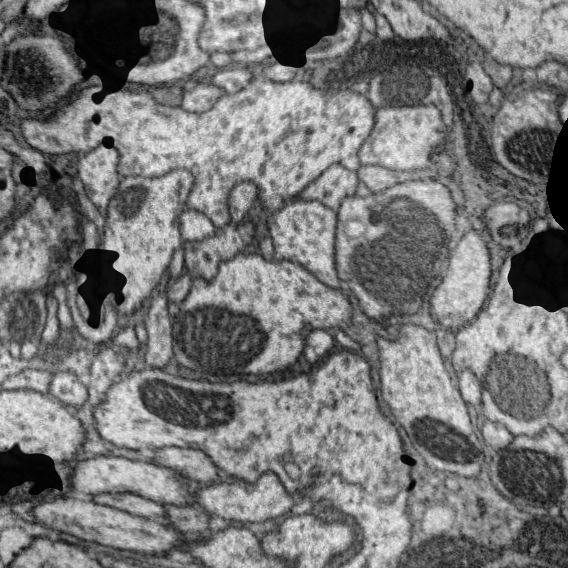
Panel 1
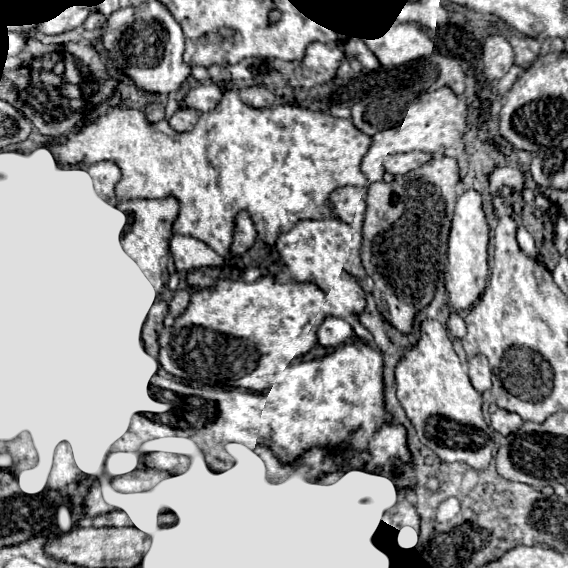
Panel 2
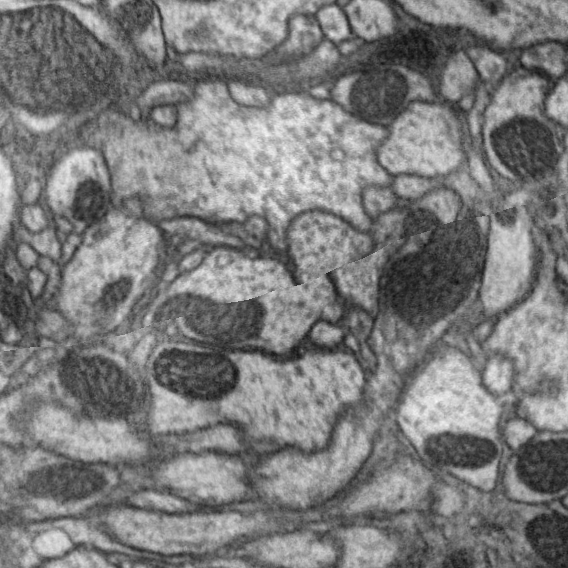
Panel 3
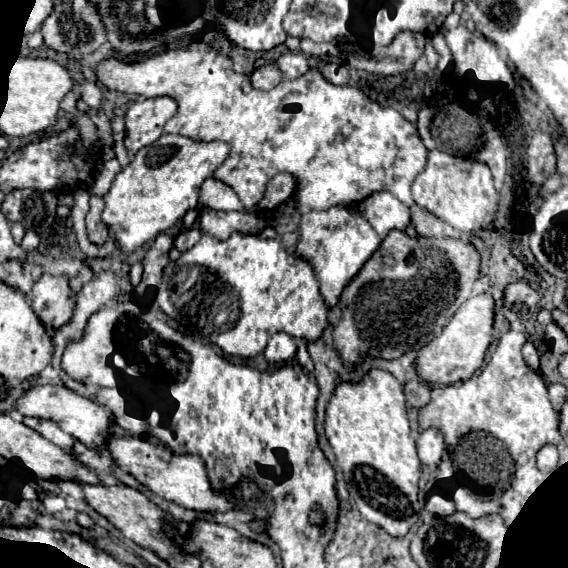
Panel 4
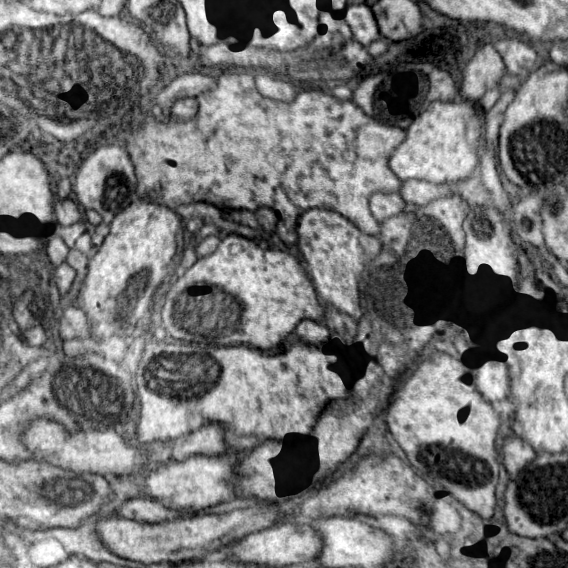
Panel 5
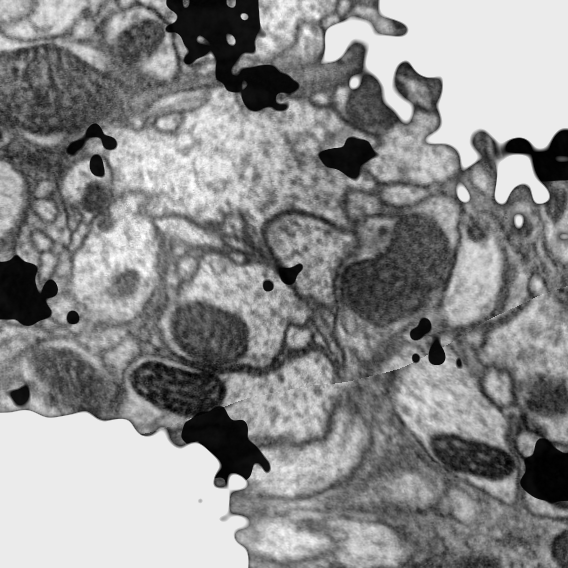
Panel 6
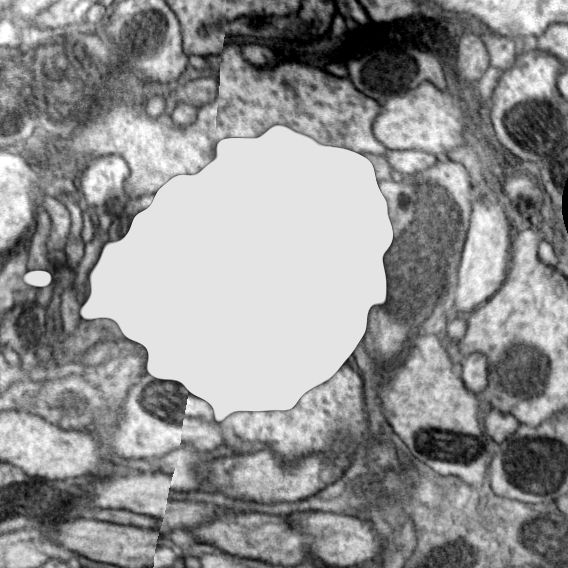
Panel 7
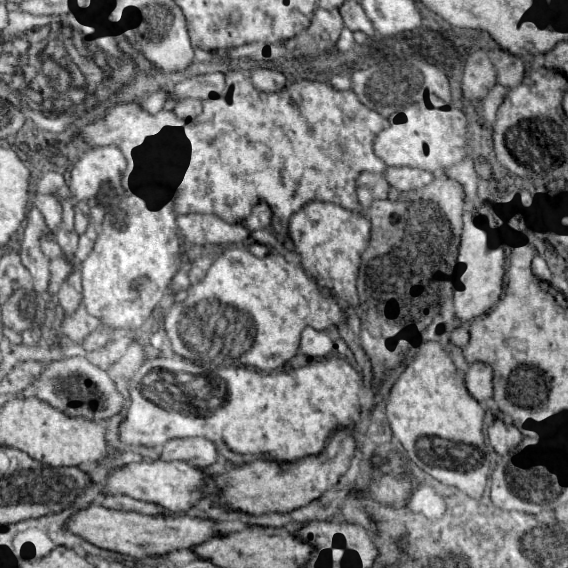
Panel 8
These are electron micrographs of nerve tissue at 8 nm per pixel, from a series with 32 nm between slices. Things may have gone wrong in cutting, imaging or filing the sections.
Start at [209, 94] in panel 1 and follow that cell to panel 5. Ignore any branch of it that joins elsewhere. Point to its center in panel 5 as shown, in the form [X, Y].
[187, 110]

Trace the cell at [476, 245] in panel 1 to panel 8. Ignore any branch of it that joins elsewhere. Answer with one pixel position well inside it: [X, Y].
[478, 281]

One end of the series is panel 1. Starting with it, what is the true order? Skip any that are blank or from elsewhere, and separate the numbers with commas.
1, 4, 2, 7, 8, 6, 3, 5

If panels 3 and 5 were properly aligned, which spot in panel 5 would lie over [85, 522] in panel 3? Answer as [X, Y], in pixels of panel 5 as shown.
[76, 532]

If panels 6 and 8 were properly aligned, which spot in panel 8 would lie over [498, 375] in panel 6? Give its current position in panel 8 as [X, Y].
[481, 367]

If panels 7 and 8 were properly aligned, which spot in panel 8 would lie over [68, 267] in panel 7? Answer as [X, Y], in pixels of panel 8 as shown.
[63, 259]

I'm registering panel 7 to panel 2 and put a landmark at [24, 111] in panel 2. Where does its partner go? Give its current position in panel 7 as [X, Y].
[28, 105]

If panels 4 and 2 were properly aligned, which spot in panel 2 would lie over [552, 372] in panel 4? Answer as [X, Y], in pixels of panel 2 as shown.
[549, 250]

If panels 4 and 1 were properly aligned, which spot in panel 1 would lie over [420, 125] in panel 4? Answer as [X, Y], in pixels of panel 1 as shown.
[370, 92]

